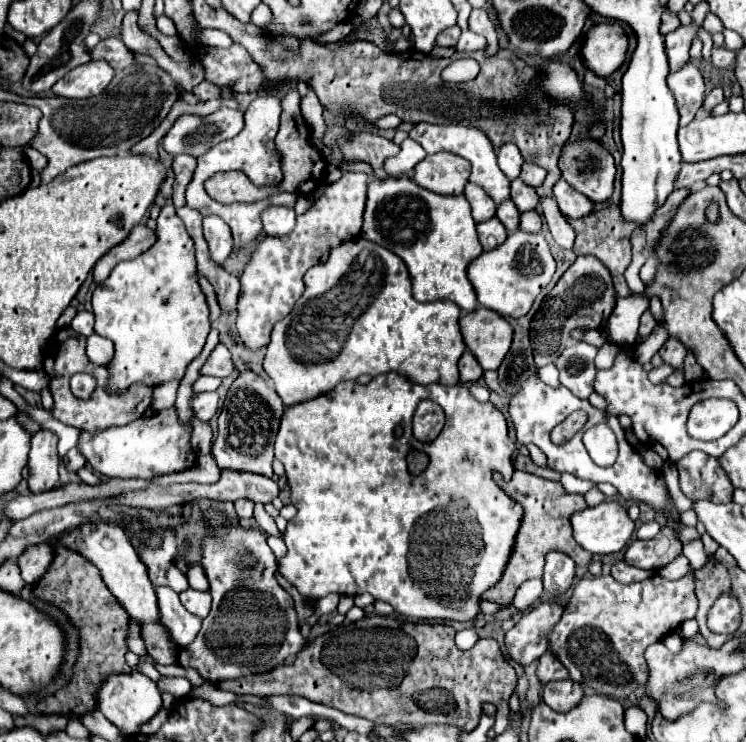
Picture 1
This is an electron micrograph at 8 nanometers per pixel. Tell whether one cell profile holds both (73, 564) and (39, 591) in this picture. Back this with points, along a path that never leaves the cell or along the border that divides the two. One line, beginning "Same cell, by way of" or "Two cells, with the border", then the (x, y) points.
Same cell, by way of (58, 577)

